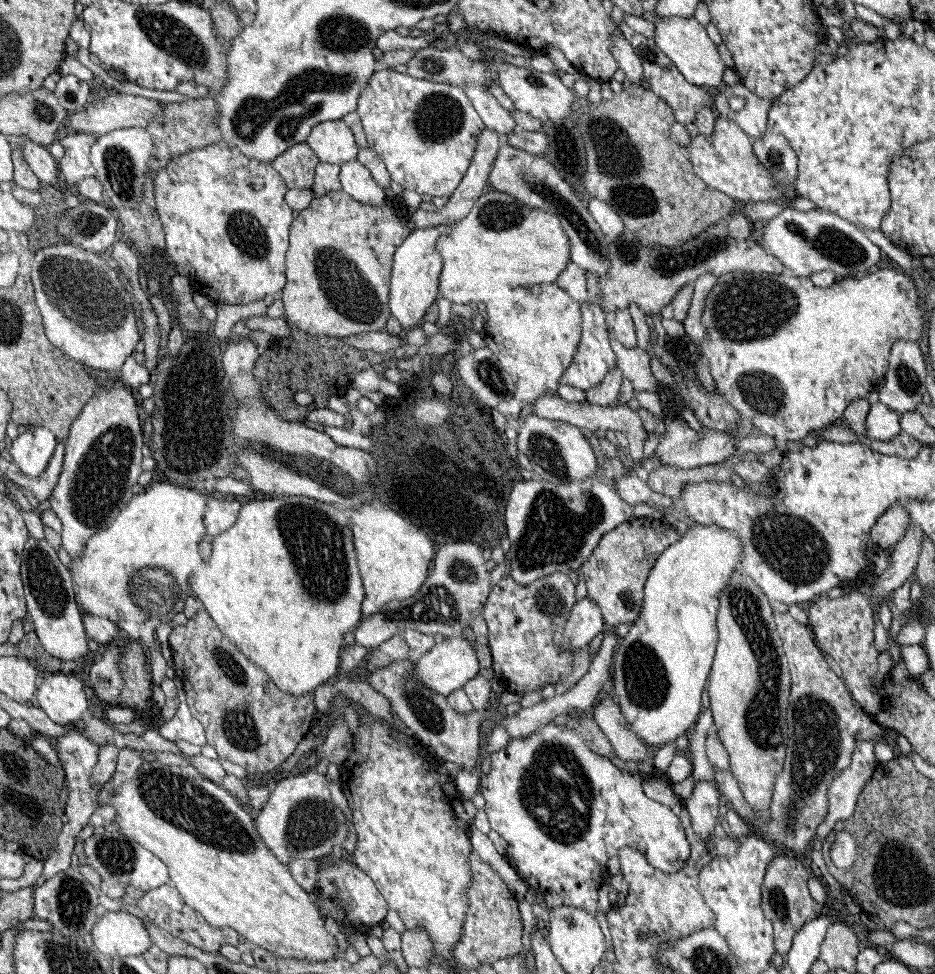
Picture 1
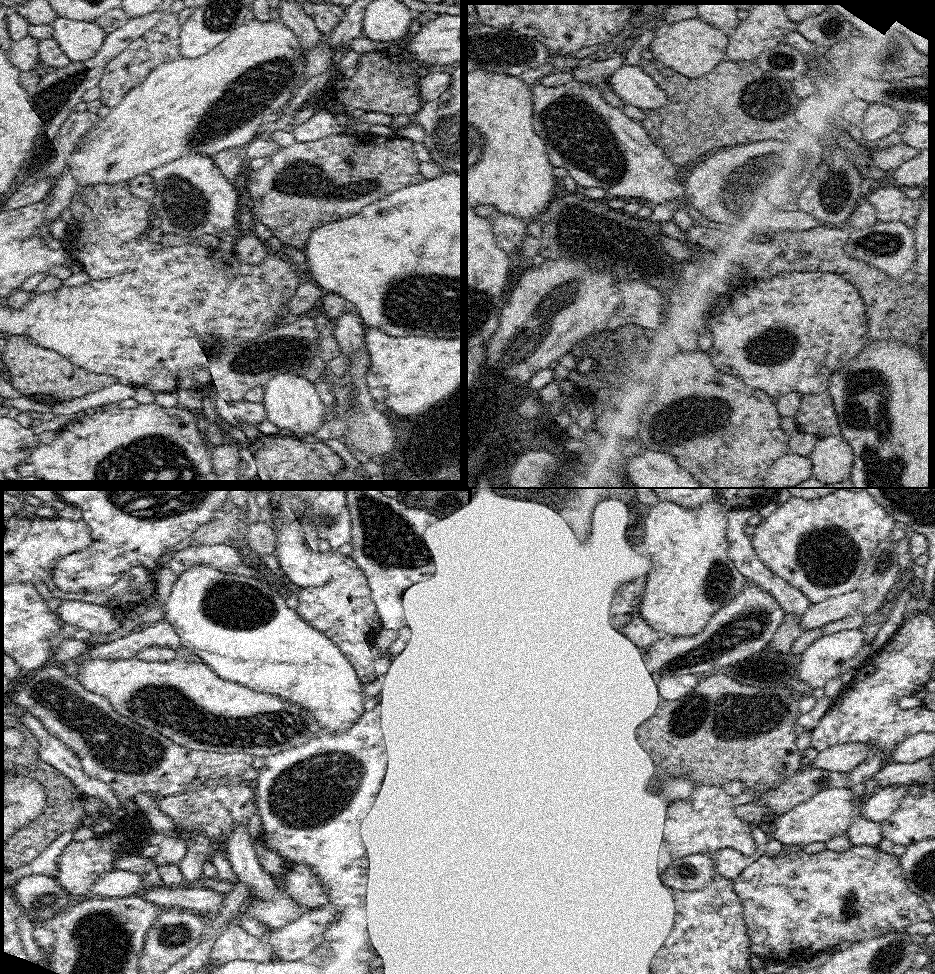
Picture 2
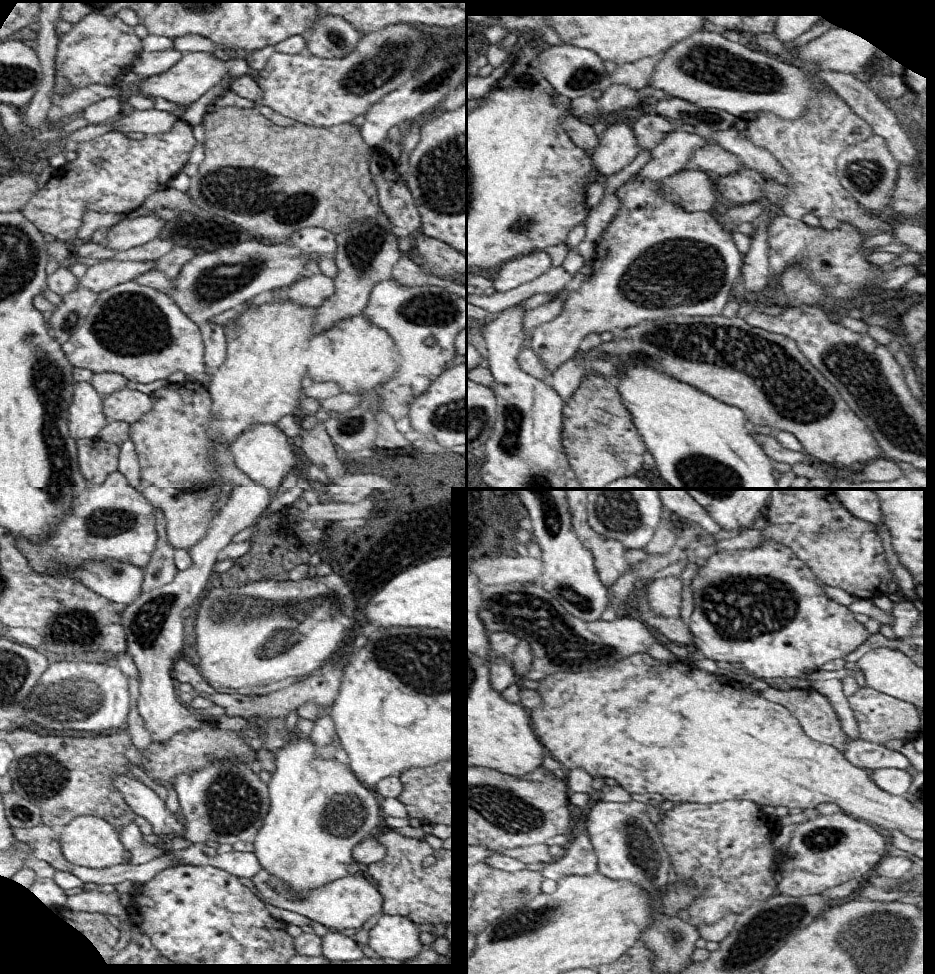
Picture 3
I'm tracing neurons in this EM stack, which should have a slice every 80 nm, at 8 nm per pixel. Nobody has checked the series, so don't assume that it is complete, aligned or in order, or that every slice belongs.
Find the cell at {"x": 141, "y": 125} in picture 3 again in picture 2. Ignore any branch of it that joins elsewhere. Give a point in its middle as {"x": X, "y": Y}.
{"x": 842, "y": 758}

